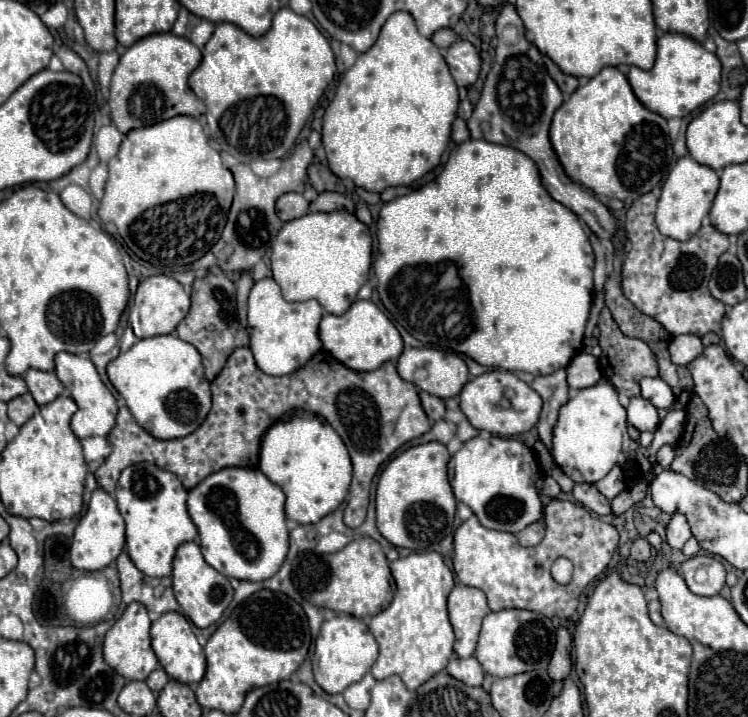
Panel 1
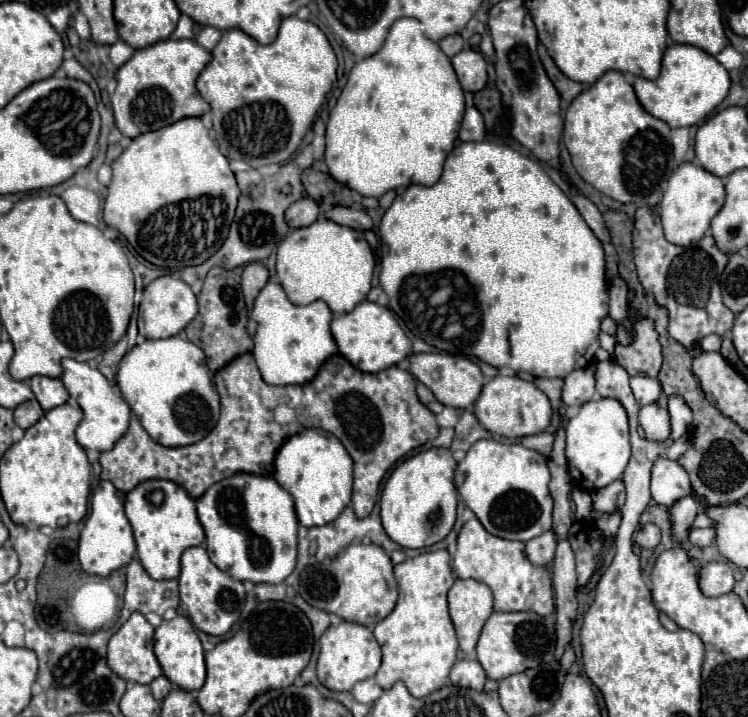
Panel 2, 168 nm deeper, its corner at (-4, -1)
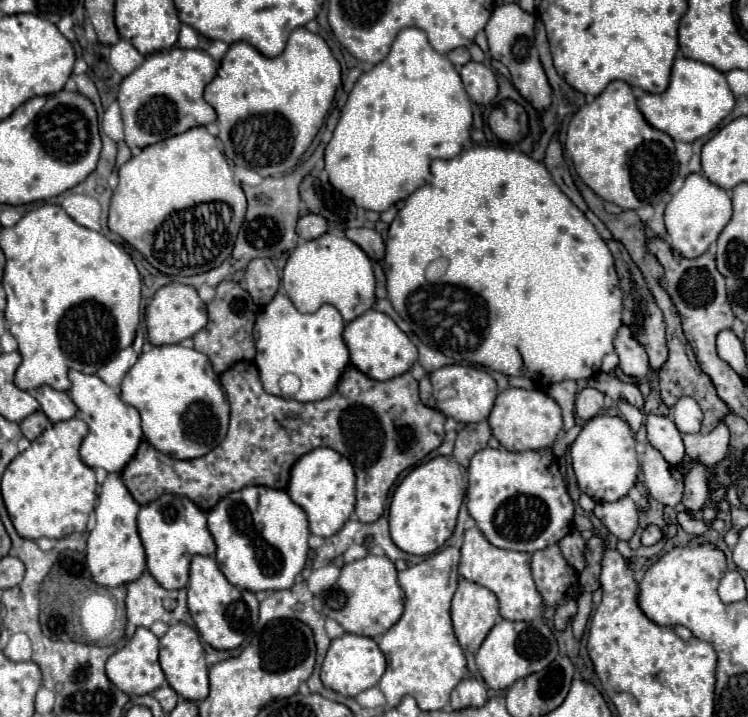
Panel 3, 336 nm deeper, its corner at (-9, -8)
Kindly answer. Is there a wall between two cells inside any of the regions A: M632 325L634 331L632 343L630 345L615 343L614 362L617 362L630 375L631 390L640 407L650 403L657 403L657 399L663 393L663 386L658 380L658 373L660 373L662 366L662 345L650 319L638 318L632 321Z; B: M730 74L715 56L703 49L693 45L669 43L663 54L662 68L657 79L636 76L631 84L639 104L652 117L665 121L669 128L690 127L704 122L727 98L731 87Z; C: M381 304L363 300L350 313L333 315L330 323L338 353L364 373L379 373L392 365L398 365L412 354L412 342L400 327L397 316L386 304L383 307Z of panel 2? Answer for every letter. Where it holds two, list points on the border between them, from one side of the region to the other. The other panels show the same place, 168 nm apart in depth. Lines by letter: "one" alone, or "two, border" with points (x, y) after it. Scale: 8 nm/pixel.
A: two, border (630, 377), (648, 375), (657, 378)
B: one
C: one

